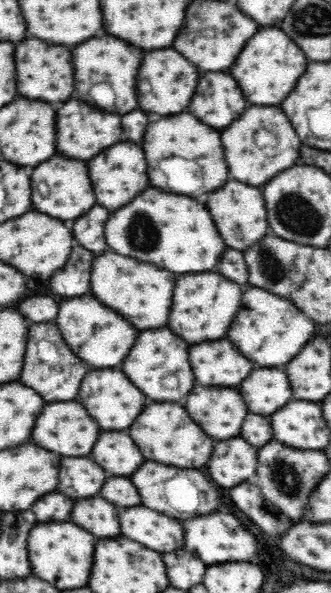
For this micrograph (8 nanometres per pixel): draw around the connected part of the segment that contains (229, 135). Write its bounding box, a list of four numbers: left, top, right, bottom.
[222,107,300,187]

